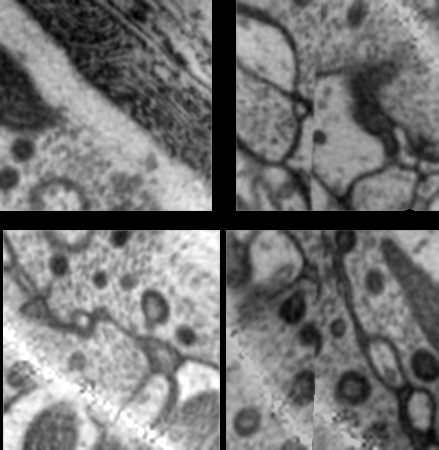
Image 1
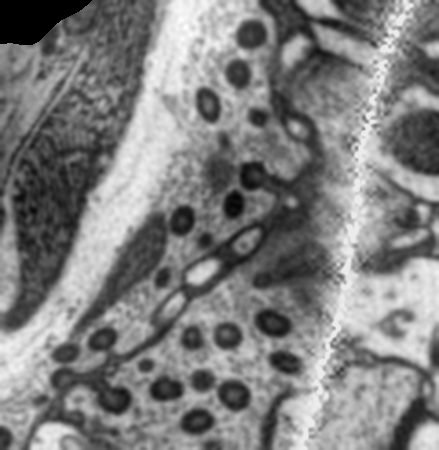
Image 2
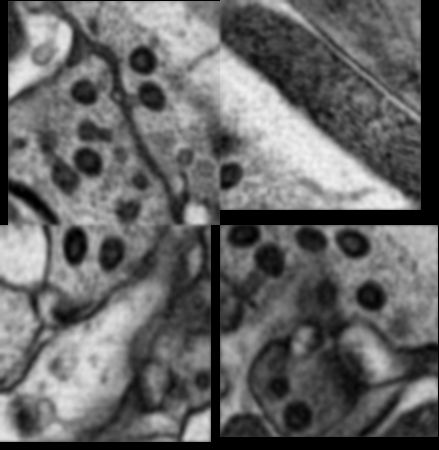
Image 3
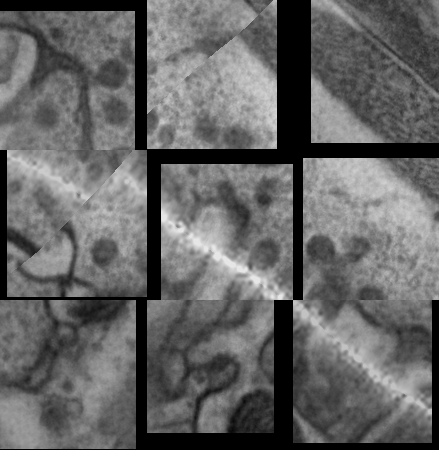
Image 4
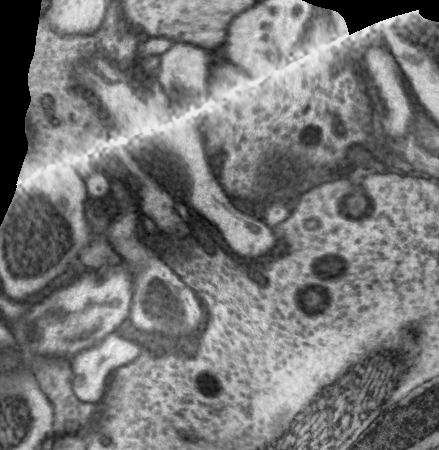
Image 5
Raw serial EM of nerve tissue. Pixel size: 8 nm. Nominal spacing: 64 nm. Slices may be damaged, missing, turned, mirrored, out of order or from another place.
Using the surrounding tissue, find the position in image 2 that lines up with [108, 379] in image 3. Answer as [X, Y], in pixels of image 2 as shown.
[412, 274]

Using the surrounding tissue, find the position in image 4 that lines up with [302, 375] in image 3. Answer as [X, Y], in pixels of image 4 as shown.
[320, 361]

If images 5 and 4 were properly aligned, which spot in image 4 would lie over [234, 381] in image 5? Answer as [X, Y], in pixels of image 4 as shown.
[366, 218]

